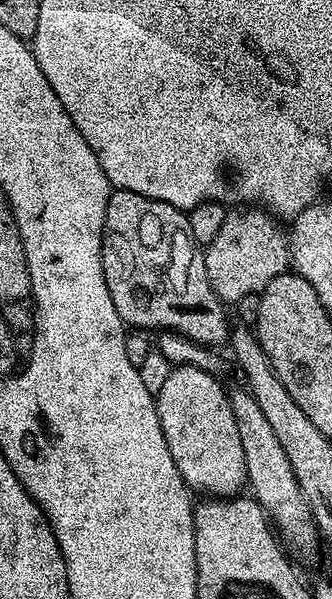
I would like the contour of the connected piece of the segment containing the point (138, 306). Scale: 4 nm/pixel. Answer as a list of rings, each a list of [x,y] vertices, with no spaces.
[[[121,190],[111,191],[110,201],[106,207],[106,217],[102,227],[102,269],[104,270],[104,282],[108,286],[108,294],[112,294],[112,302],[116,306],[116,314],[120,314],[123,324],[134,330],[150,330],[146,328],[156,328],[155,330],[165,330],[167,332],[176,332],[184,338],[191,340],[194,344],[201,344],[205,348],[217,349],[225,345],[230,339],[232,331],[231,324],[226,322],[226,312],[222,301],[218,299],[217,294],[213,292],[209,284],[208,273],[205,269],[205,258],[203,249],[195,244],[190,233],[190,218],[183,209],[168,206],[168,202],[160,202],[152,198],[144,198],[144,194],[135,192],[123,192]]]

